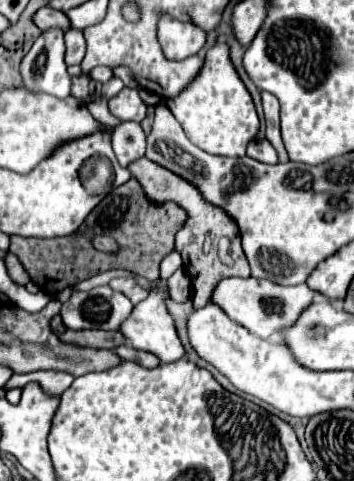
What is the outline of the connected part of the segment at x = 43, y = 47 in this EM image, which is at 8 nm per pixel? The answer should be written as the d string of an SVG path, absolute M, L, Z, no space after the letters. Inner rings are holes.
M46 30L34 42L30 52L20 62L20 74L24 88L34 94L50 94L56 98L68 98L72 76L64 62L64 32Z

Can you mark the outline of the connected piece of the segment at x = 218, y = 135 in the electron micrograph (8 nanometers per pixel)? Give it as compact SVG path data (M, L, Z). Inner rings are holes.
M224 42L208 50L198 78L174 100L170 98L166 106L184 128L190 142L194 142L198 148L204 148L208 154L242 158L248 142L252 142L260 130L254 100L230 60L230 46Z

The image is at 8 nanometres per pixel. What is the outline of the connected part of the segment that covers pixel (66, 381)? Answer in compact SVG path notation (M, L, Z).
M56 370L30 372L28 374L28 382L36 382L36 380L44 386L44 392L48 396L60 396L70 386L70 382L74 380L74 376L68 374L68 372L56 372Z

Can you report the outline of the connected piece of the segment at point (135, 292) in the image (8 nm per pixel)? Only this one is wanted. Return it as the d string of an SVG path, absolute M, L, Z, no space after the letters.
M114 278L114 280L110 280L108 286L110 286L112 290L116 290L116 292L122 292L124 296L128 296L132 304L138 304L138 302L142 302L142 300L148 296L148 290L140 288L140 286L138 286L134 280L130 280L130 278Z

